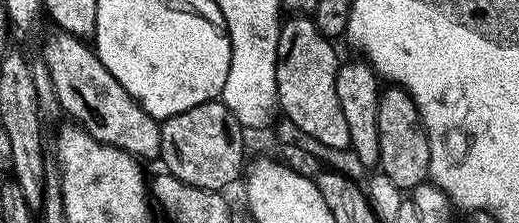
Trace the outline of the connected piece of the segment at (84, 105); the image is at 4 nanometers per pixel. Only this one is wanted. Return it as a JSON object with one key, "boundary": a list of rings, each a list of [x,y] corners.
{"boundary":[[[52,31],[43,45],[42,64],[53,83],[58,108],[68,113],[70,120],[83,128],[93,139],[109,147],[117,147],[136,159],[159,157],[160,122],[148,115],[139,103],[109,75],[105,63],[95,54],[84,38],[62,31]]]}

